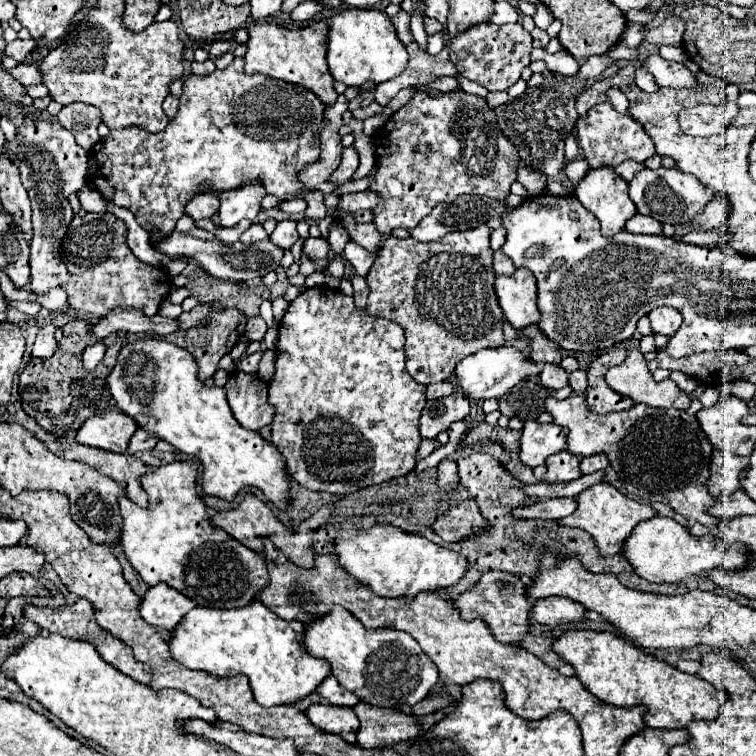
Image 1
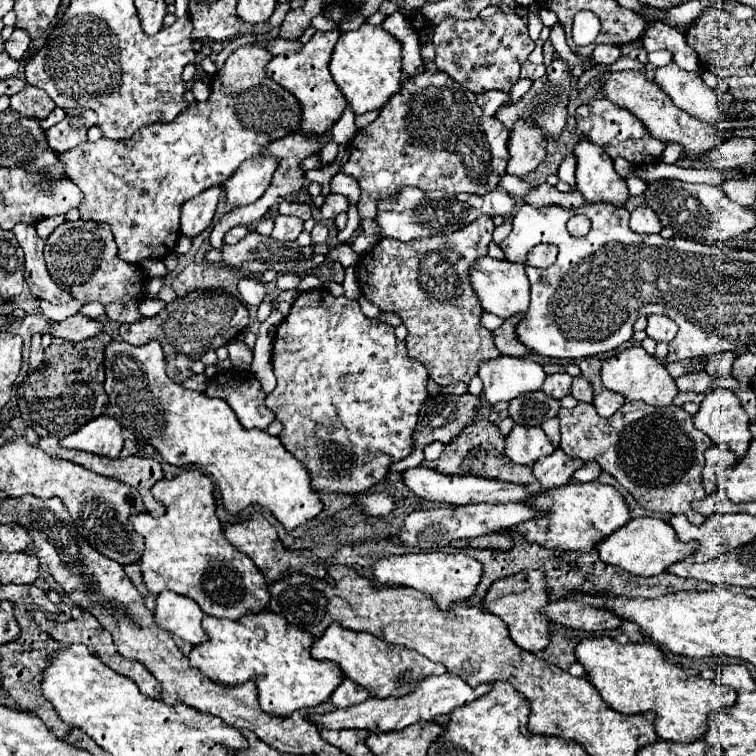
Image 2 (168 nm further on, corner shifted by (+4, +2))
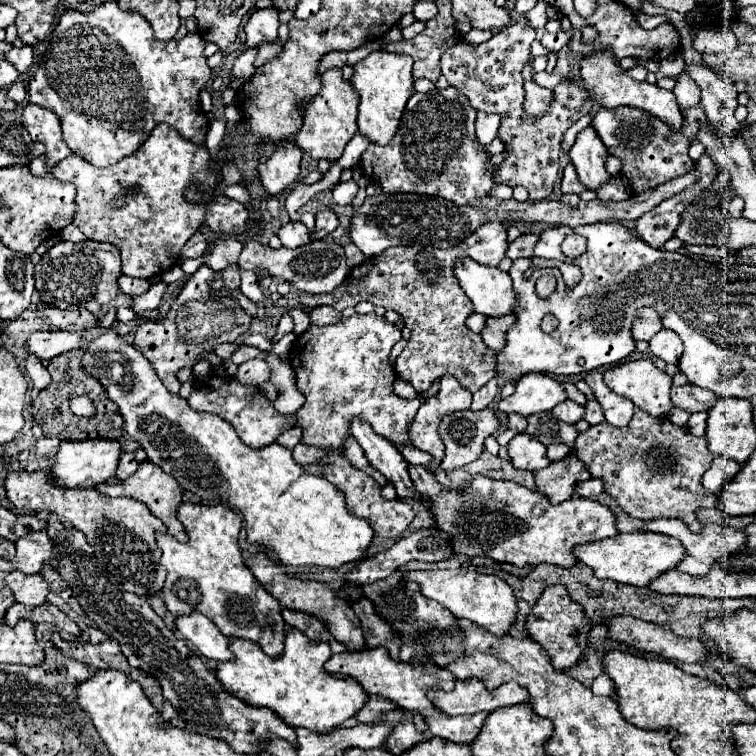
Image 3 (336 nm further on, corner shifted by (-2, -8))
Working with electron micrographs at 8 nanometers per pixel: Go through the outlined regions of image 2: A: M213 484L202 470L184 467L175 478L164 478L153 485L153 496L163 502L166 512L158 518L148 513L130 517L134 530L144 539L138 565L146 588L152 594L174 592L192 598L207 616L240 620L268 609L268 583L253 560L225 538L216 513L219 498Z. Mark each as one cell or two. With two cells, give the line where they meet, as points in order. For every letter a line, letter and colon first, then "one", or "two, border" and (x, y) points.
A: one

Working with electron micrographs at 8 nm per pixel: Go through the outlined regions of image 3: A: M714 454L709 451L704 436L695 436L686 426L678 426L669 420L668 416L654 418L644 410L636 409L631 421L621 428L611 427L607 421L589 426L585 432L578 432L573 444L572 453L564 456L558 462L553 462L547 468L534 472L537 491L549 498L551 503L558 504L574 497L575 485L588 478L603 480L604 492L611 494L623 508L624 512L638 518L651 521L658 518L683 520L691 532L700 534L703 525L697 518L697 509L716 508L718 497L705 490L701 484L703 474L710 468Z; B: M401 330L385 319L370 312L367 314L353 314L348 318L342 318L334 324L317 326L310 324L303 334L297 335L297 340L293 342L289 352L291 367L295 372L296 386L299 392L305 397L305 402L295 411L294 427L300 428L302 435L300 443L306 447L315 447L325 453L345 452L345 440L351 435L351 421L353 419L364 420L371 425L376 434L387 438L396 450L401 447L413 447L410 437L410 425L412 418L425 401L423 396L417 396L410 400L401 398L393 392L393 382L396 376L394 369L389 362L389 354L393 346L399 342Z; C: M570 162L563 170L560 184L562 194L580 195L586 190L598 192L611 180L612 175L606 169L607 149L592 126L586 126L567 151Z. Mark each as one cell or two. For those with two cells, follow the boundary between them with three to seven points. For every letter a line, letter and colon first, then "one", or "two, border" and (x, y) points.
A: two, border (572, 453), (586, 467), (591, 476)
B: one
C: two, border (570, 161), (579, 181), (585, 188)

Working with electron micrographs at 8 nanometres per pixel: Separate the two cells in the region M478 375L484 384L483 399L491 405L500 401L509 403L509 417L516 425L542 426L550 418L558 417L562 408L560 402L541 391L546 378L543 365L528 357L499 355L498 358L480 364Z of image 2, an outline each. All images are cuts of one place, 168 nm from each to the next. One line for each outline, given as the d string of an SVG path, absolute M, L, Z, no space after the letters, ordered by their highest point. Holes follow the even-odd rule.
M505 355L480 364L478 375L484 384L483 399L491 405L541 390L546 378L543 365L528 357Z
M541 390L520 394L508 403L509 417L522 426L542 426L550 418L558 417L562 408L558 400Z

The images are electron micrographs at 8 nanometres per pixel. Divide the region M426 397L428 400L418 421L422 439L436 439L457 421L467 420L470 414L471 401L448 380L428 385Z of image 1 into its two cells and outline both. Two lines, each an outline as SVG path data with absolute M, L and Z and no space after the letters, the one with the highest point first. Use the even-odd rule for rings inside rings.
M448 380L436 382L426 387L426 397L428 399L444 398L444 396L453 394L456 390L457 388Z
M460 390L444 398L428 399L418 421L418 431L422 439L436 439L457 421L467 420L470 403Z

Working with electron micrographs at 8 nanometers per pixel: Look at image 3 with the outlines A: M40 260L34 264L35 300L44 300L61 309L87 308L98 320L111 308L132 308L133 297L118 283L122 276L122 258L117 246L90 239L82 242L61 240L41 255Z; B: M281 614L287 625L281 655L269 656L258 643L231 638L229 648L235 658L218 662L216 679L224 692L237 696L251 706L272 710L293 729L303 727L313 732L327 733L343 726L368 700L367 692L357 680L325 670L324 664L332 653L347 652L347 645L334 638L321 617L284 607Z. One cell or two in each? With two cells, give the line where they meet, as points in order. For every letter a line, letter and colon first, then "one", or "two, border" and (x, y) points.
A: one
B: two, border (287, 627), (296, 627), (310, 639), (325, 641), (332, 652)

